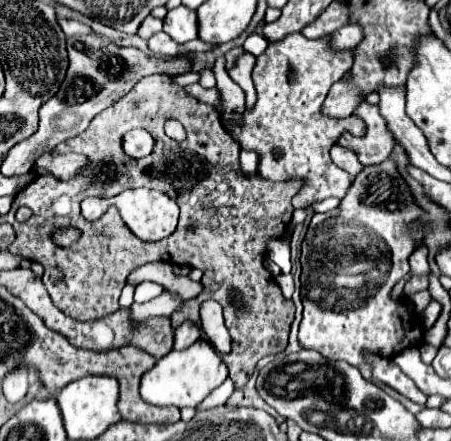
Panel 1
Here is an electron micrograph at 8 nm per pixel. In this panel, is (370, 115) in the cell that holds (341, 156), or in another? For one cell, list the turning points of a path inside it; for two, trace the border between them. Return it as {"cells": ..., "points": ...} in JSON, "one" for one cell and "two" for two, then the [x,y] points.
{"cells":"two","points":[[338,143],[342,147],[347,147],[348,149],[357,151],[359,160],[361,161],[361,164],[364,165],[364,167]]}

